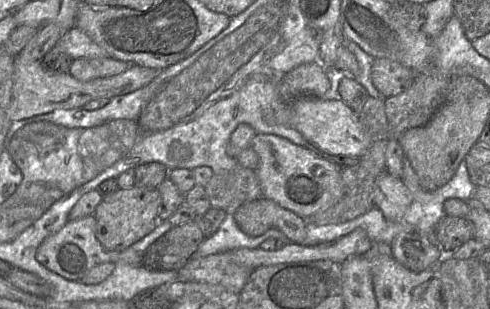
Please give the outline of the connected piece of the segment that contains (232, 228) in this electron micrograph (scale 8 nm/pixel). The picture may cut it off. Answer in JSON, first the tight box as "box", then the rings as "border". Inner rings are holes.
{"box":[195,212,291,257],"border":[[[227,212],[219,229],[213,235],[205,237],[195,256],[207,257],[238,248],[260,248],[260,244],[268,238],[280,240],[283,244],[291,242],[283,232],[276,228],[268,229],[260,236],[251,237],[239,228],[234,213]]]}

